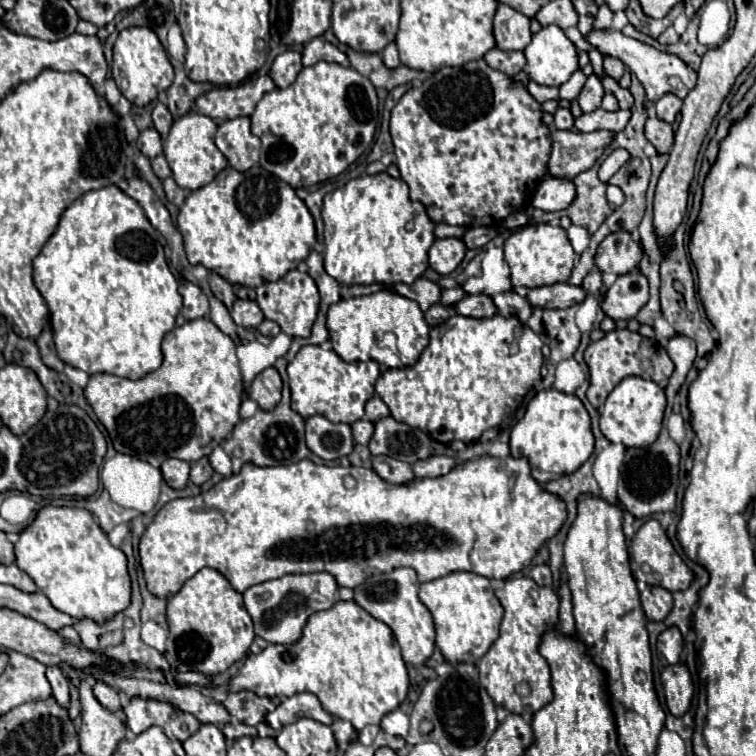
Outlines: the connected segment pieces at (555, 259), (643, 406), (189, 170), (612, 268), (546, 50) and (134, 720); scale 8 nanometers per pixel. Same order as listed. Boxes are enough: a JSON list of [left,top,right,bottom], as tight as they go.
[[505,223,575,287],[601,375,665,447],[163,111,227,191],[595,231,643,275],[525,25,579,87],[123,697,199,741]]

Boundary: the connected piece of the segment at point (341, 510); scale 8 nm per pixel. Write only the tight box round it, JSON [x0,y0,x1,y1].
[139,455,567,597]

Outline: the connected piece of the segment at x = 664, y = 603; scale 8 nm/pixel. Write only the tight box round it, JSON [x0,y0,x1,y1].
[641,585,673,621]

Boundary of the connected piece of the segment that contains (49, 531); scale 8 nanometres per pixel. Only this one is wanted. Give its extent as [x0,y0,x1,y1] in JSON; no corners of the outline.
[15,505,131,623]

